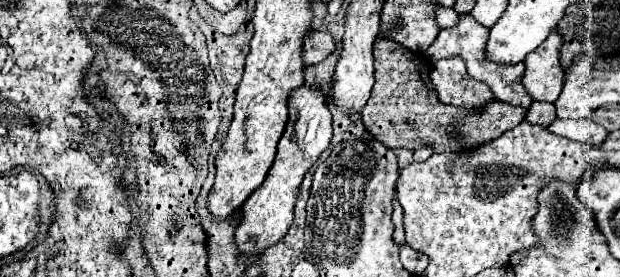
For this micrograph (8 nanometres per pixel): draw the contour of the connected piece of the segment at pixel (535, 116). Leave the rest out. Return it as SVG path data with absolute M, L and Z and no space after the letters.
M535 102L529 110L525 120L533 120L533 124L539 124L547 128L555 120L555 106L549 102Z

